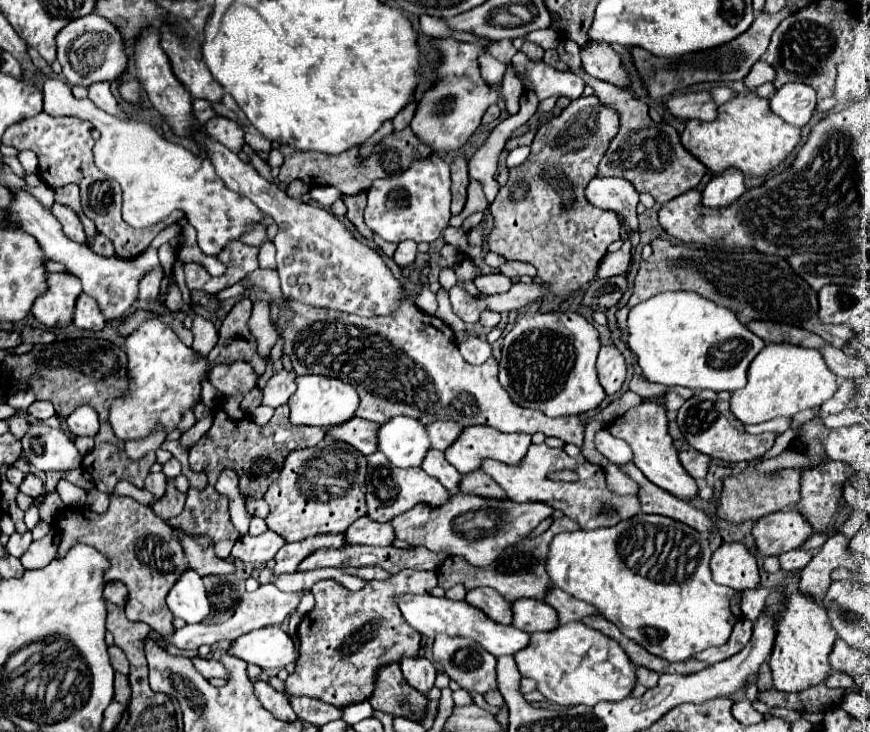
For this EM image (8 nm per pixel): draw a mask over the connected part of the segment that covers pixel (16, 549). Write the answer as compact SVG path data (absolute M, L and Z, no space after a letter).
M27 530L25 534L19 534L19 532L15 532L13 536L9 536L9 542L5 544L5 550L11 554L11 556L15 556L15 558L21 558L23 556L23 552L29 548L29 544L31 544L33 540L31 540L31 532Z

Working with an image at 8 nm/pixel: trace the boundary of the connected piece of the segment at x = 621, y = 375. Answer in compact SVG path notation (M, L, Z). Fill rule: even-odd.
M601 346L599 358L597 358L597 374L599 374L601 386L609 396L621 390L625 380L625 360L615 346Z

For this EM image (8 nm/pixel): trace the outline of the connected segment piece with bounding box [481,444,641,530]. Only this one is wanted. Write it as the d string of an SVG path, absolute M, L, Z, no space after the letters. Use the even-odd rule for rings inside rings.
M533 444L529 448L525 462L521 462L521 466L505 466L501 462L489 460L489 462L485 462L485 466L481 466L481 470L485 474L489 474L505 490L505 494L513 502L549 504L551 508L561 510L565 516L579 522L579 526L585 530L609 528L609 526L615 526L623 520L629 520L641 512L641 504L639 504L637 496L633 496L633 494L631 496L619 496L607 488L605 470L601 466L591 464L583 456L571 458L561 448L549 448L547 444L539 444L539 446ZM561 468L575 470L579 474L579 482L555 482L555 480L551 480L549 474L553 470L561 470Z

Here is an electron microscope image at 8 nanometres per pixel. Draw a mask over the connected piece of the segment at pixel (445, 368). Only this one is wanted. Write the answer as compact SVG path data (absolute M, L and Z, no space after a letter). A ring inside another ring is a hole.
M287 298L287 310L293 312L293 318L281 330L281 336L285 340L283 354L289 356L295 374L297 376L323 374L355 386L361 398L361 406L357 410L359 418L377 424L385 424L395 416L411 416L423 424L431 424L435 420L453 420L459 422L461 426L491 426L499 432L525 432L525 434L543 432L545 436L561 438L563 442L571 442L579 448L583 446L585 424L581 422L579 416L549 418L537 410L521 408L515 402L511 402L509 394L497 380L499 372L497 360L489 358L481 366L465 362L465 358L457 348L453 330L443 320L421 312L415 304L405 302L389 316L373 316L373 318L361 318L353 314L341 314L337 310L315 308L301 304L293 298Z

